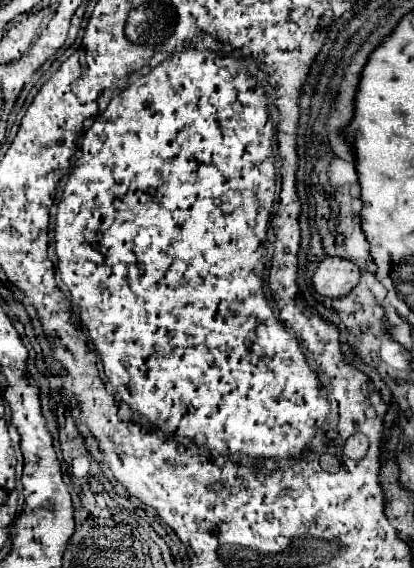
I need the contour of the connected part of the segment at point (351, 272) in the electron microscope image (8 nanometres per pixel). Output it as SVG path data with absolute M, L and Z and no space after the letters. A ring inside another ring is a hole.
M326 257L314 273L314 289L326 297L344 297L348 295L362 277L362 269L342 257Z

